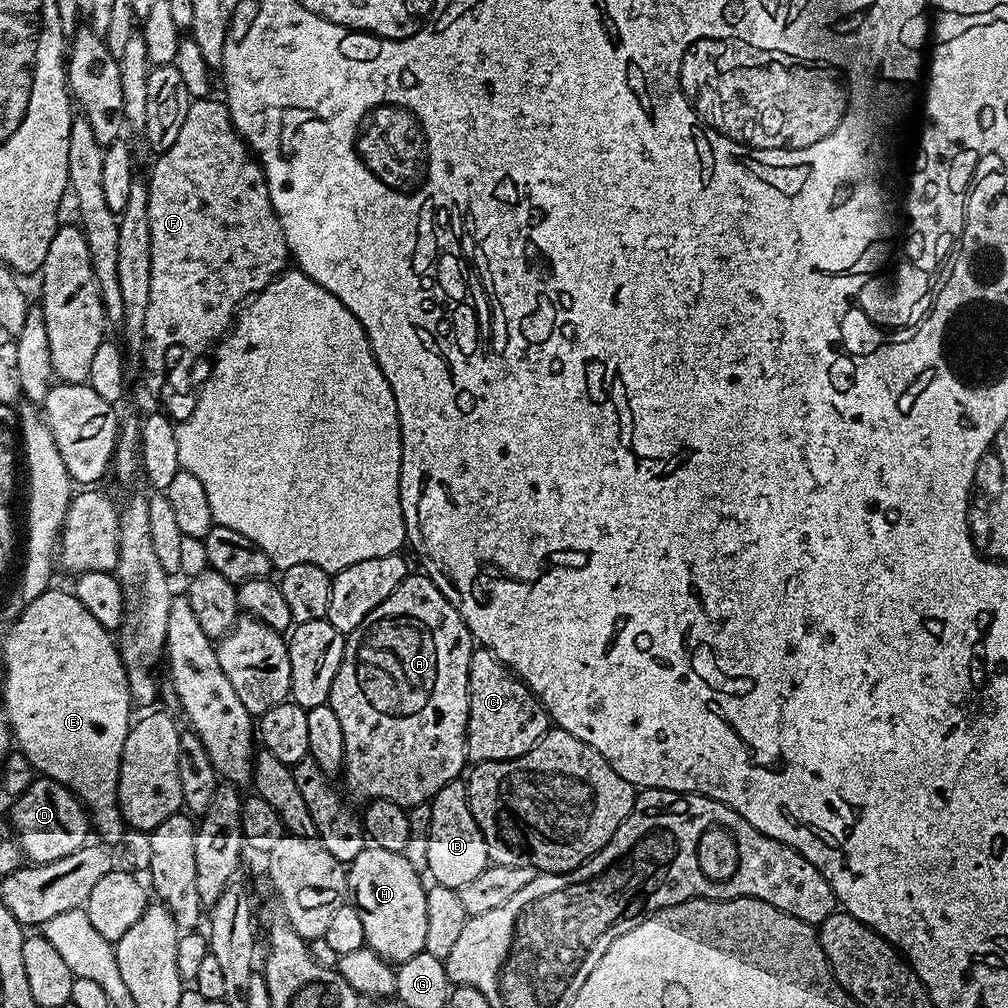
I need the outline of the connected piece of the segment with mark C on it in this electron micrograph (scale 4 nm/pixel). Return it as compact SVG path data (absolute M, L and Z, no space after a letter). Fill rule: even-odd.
M477 647L473 651L468 671L468 686L469 718L465 746L467 759L473 765L518 758L529 752L550 731L550 717L547 710L540 705L539 698L526 687L523 680L511 668L507 668L488 648Z

